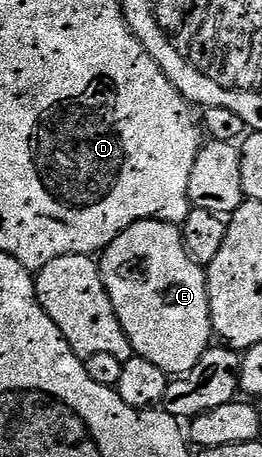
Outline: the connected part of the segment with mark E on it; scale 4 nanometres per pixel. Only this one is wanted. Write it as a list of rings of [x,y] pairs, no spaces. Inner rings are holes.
[[[152,218],[131,224],[100,255],[99,265],[103,284],[111,296],[111,304],[119,316],[119,324],[123,324],[123,332],[127,332],[127,340],[131,340],[133,354],[143,360],[151,360],[151,364],[163,368],[170,376],[185,374],[210,349],[213,333],[213,317],[209,311],[209,279],[206,267],[199,265],[190,256],[180,229],[172,222],[160,222]]]

